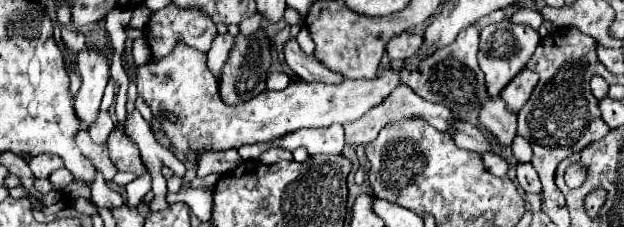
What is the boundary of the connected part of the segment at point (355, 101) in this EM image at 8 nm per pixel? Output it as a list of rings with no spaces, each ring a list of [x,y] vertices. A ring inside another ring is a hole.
[[[177,44],[173,54],[165,56],[165,60],[149,60],[139,66],[135,76],[137,92],[151,106],[155,118],[159,118],[159,110],[175,112],[179,116],[177,124],[167,118],[159,120],[161,130],[181,152],[201,152],[201,148],[241,148],[245,144],[275,140],[277,136],[299,128],[327,128],[331,124],[353,122],[379,106],[399,84],[403,84],[401,72],[389,68],[373,80],[343,80],[341,84],[291,82],[281,92],[265,90],[261,96],[239,104],[237,108],[229,108],[227,104],[221,104],[219,84],[207,68],[207,56],[195,48],[185,48],[185,44]]]

